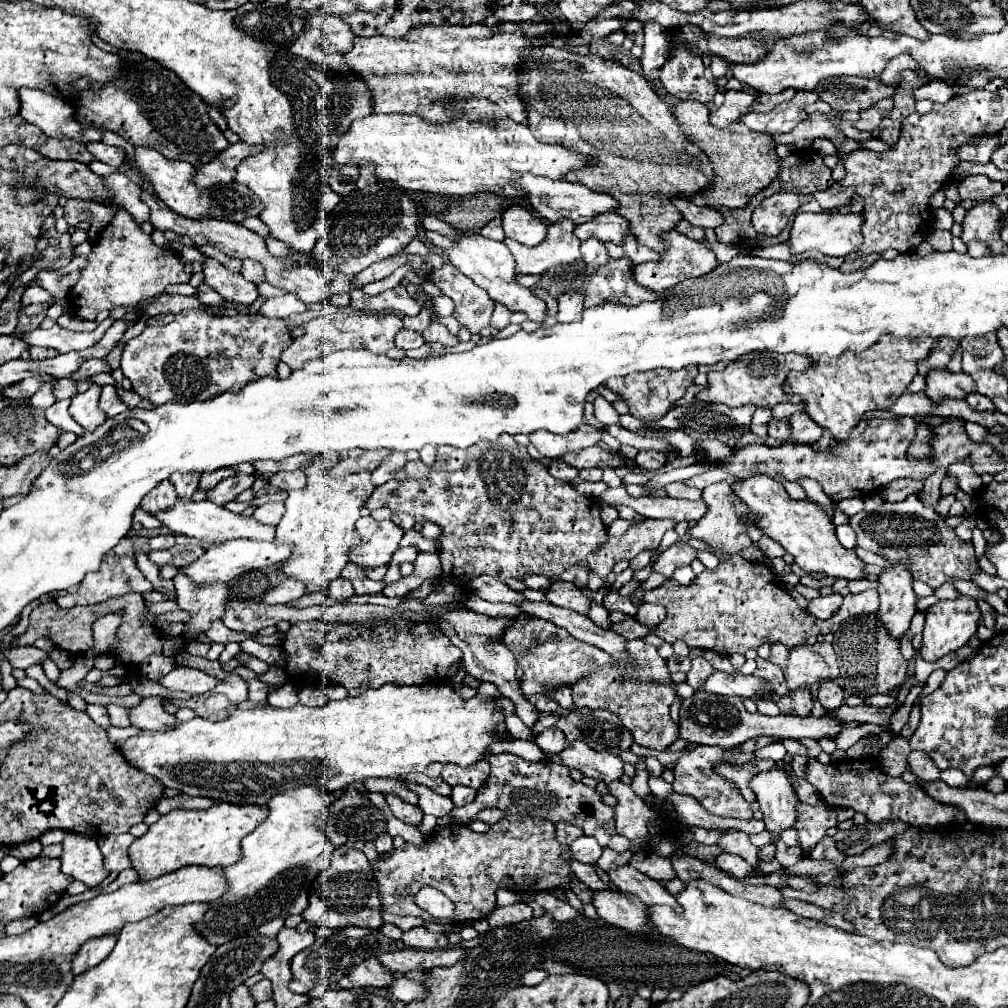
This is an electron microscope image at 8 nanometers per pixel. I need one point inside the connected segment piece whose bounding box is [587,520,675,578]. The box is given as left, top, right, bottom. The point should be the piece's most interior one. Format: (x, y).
(645, 536)

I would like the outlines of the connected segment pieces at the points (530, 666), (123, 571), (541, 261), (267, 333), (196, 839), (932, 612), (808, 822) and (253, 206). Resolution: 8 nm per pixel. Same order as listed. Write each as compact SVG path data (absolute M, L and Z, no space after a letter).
M513 616L511 626L503 632L505 646L513 652L515 660L523 666L523 694L549 694L555 686L573 684L585 676L585 672L593 672L593 668L601 668L601 664L609 664L609 654L573 638L565 628L559 628L551 622L545 622L535 616Z
M121 538L119 544L109 550L105 556L103 556L103 562L101 562L101 568L97 572L89 572L85 576L85 580L77 586L77 590L73 592L67 592L63 596L57 596L57 604L61 608L73 608L73 606L87 606L87 604L99 604L99 602L105 602L109 598L117 598L117 596L125 596L129 592L139 592L139 594L145 594L153 590L153 584L141 574L141 570L135 566L135 560L133 560L133 544L129 538Z
M571 220L549 224L545 240L537 246L523 246L511 238L505 238L503 242L511 250L519 274L543 274L555 264L581 258L581 242L577 240L577 236L573 236L573 228L575 224Z
M183 310L167 326L147 326L139 336L131 338L121 358L121 370L131 380L133 390L141 398L151 400L155 406L161 406L165 402L177 404L203 402L229 390L237 392L257 378L277 376L279 354L291 344L291 340L293 340L291 336L285 336L283 320L271 320L259 314L215 316L209 314L207 310Z
M215 804L209 810L173 810L161 816L155 824L149 826L149 832L137 838L129 846L129 858L133 870L139 874L139 882L147 882L159 878L163 874L175 872L183 866L207 866L207 868L223 868L235 864L241 858L241 840L253 832L267 816L267 808L253 808L253 806L233 806L233 804Z
M959 594L955 600L939 600L927 610L927 620L923 628L923 646L921 646L921 656L929 662L935 662L937 658L955 652L967 640L977 632L977 622L981 618L981 612L977 608L977 600L971 596Z
M799 804L797 806L797 832L799 832L799 846L801 854L809 856L809 852L817 846L817 842L827 834L829 828L837 824L837 810L829 808L827 804Z
M135 146L131 160L139 168L139 172L147 178L153 192L169 208L173 208L173 212L181 212L181 216L193 216L193 218L197 218L197 216L217 216L219 220L241 222L249 216L257 216L257 212L261 212L261 202L257 200L257 196L253 196L253 192L249 192L249 188L245 188L241 184L229 182L229 184L211 186L211 188L197 188L191 182L195 168L189 166L189 162L169 160L169 158L157 154L153 148L145 148L145 146Z

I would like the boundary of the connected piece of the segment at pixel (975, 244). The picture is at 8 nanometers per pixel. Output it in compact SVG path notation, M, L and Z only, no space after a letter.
M971 240L971 242L967 244L967 254L973 256L973 258L987 256L987 254L991 254L991 246L989 246L987 242L983 242L983 240Z

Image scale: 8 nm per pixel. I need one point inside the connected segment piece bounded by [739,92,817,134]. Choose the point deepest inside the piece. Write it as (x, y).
(786, 116)

